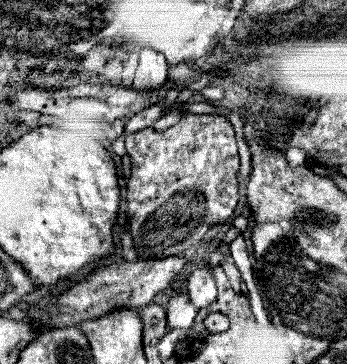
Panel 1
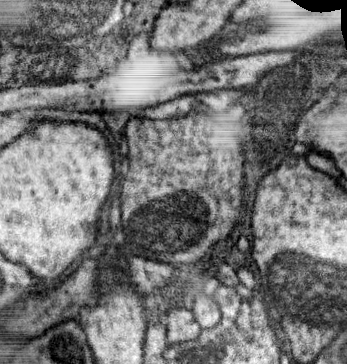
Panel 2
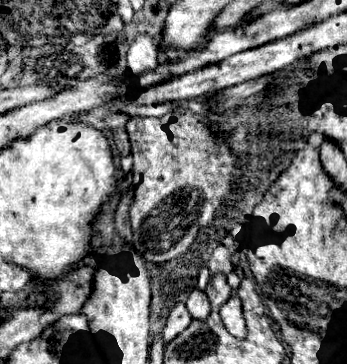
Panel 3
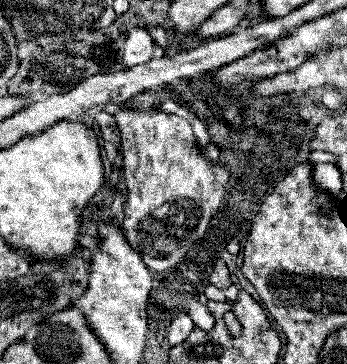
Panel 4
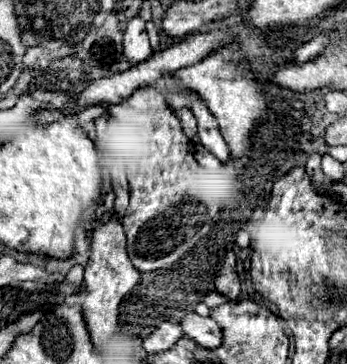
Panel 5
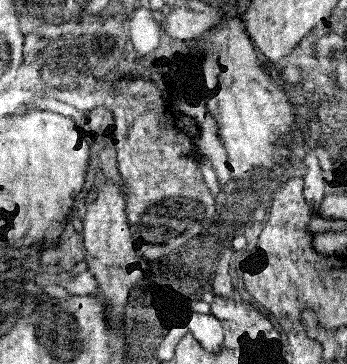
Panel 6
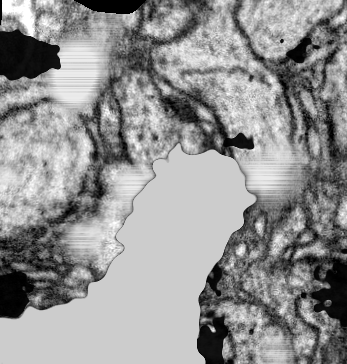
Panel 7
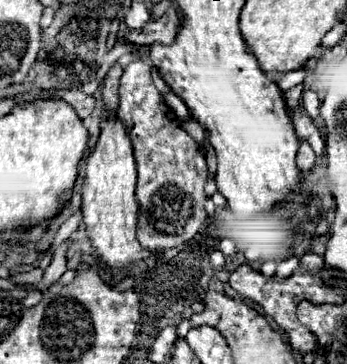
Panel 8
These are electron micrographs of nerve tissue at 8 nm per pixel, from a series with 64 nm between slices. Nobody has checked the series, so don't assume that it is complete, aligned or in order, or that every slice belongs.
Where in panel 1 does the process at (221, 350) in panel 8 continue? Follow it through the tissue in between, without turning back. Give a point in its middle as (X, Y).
(202, 289)

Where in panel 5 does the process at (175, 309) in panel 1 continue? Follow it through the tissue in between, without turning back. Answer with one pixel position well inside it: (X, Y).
(169, 333)

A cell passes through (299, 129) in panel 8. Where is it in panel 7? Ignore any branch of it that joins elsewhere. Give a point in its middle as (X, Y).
(314, 137)

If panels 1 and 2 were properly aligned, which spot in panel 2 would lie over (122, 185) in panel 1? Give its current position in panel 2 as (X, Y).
(122, 172)

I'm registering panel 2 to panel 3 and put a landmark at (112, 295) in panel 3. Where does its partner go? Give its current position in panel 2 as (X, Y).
(104, 291)

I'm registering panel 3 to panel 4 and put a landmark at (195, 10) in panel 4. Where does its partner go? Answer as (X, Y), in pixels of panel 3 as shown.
(197, 7)

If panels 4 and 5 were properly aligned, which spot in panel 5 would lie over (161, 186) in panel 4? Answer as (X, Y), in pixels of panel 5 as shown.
(164, 192)

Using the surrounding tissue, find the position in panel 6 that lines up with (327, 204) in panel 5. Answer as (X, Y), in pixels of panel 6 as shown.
(322, 210)

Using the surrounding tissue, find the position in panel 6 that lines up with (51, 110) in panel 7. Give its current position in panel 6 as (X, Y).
(40, 112)

